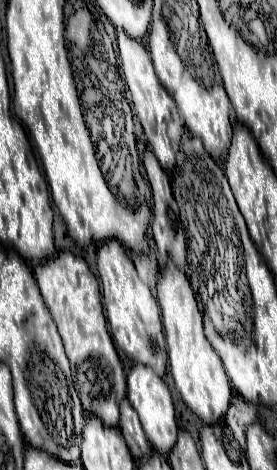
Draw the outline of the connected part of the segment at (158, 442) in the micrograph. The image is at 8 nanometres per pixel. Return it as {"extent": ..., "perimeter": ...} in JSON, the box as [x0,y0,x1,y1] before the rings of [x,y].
{"extent":[128,364,178,454],"perimeter":[[[136,364],[136,366],[132,366],[132,370],[128,374],[128,400],[136,408],[150,444],[160,454],[168,454],[176,444],[178,424],[176,424],[176,410],[174,410],[172,394],[168,390],[166,382],[160,376],[156,376],[152,368],[148,368],[144,364]]]}

